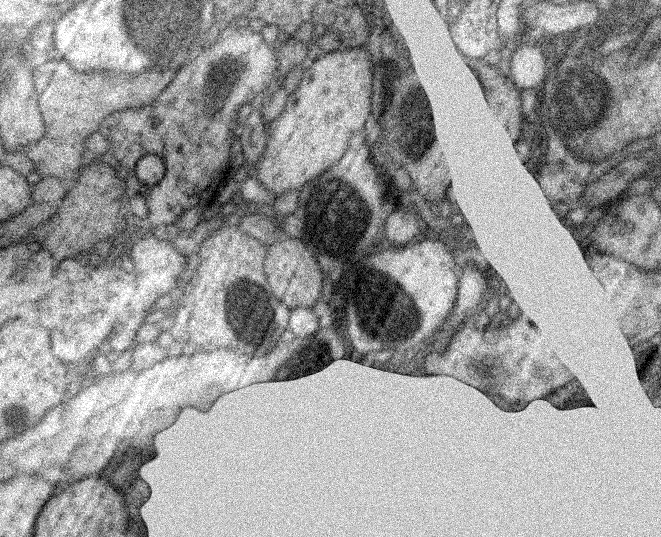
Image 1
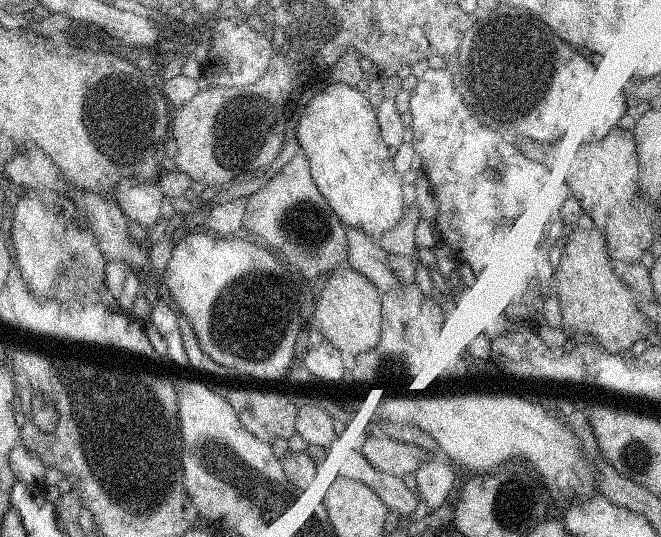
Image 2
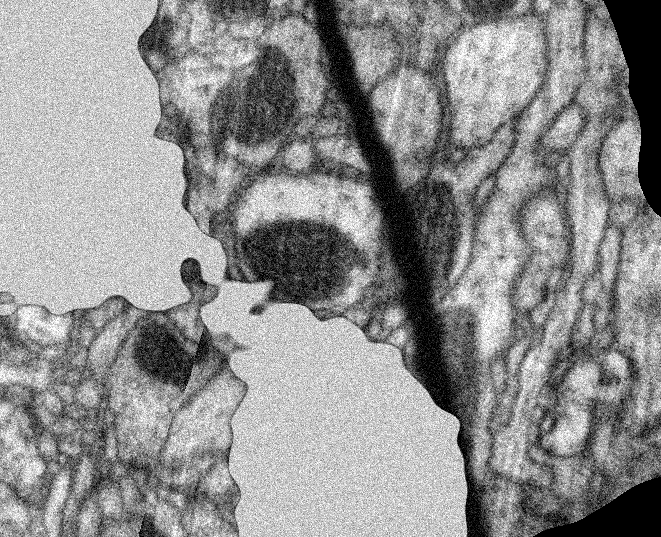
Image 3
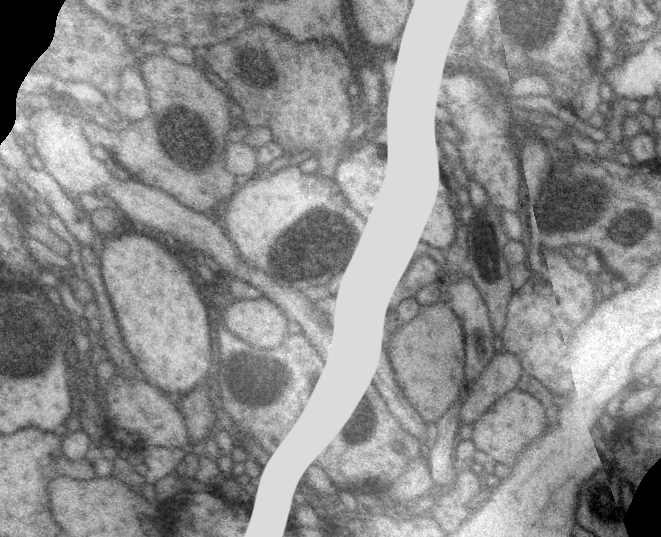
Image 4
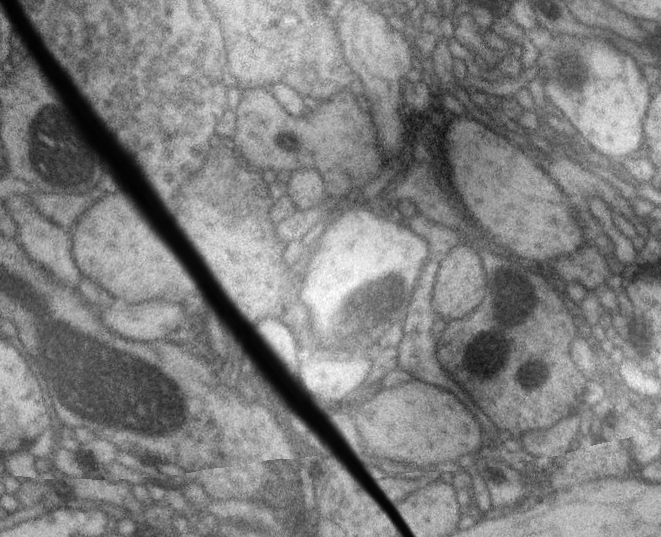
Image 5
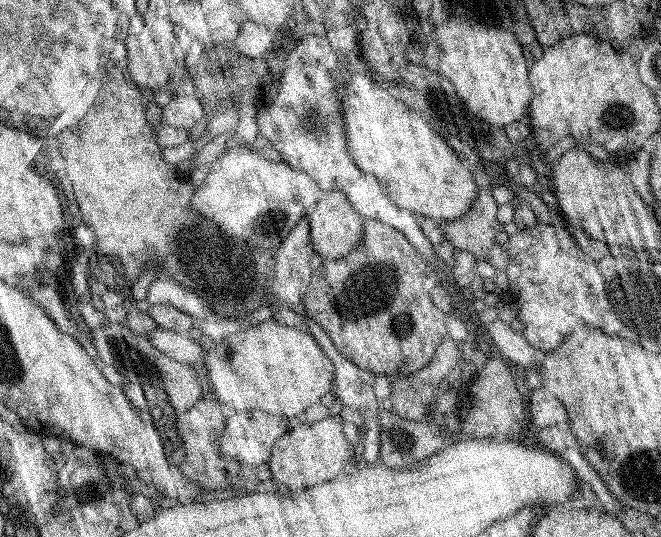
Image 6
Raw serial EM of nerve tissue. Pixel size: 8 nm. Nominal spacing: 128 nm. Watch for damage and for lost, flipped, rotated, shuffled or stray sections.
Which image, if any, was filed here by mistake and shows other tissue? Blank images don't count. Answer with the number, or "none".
none

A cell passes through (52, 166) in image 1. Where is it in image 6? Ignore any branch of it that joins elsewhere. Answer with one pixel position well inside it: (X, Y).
(583, 88)

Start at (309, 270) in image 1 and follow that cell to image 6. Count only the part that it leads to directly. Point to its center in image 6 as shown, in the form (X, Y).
(336, 229)

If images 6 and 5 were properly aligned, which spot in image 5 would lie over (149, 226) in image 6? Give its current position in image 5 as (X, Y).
(266, 301)

